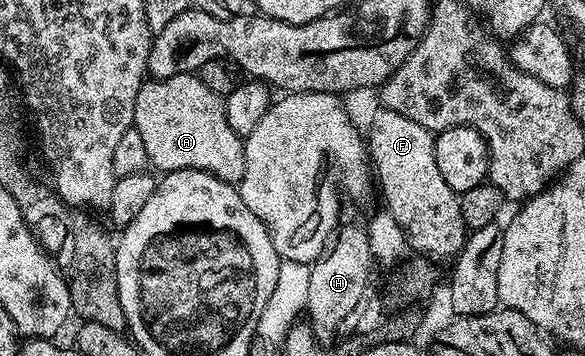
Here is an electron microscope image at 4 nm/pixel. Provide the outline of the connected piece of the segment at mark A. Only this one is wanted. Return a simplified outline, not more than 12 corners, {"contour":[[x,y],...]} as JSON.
{"contour":[[195,73],[144,80],[150,168],[245,175],[244,138]]}

